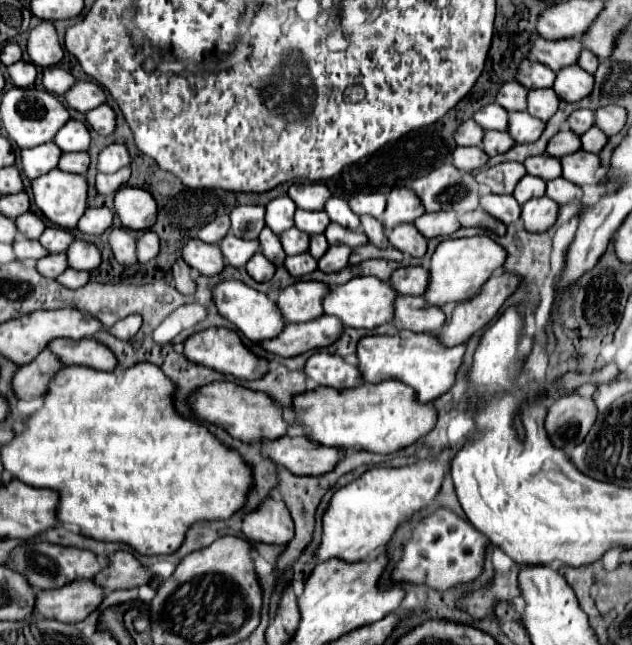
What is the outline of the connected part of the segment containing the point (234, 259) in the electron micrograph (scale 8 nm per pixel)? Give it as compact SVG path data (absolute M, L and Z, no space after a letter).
M229 233L221 243L221 251L225 261L231 267L245 267L245 263L259 251L259 241L243 241L239 237L235 237L233 233Z

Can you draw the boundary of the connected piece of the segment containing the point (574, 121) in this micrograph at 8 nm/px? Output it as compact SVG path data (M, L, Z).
M577 109L569 115L567 123L569 123L573 133L581 135L581 133L585 133L587 129L591 129L595 125L595 113L591 109Z

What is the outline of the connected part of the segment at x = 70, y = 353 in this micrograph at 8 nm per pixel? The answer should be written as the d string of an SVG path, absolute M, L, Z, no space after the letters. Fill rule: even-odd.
M55 339L55 341L49 343L49 349L55 355L59 355L65 365L87 365L87 367L93 367L93 369L99 369L99 371L115 371L117 365L119 365L113 351L97 339L79 339L79 341L75 341L75 339Z

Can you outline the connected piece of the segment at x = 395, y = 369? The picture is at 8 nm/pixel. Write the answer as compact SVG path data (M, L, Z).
M401 331L395 335L369 335L363 337L357 345L359 369L363 379L369 383L379 383L387 379L403 381L411 385L423 403L431 403L433 399L447 393L457 379L457 371L463 363L465 345L445 347L441 345L437 333L413 333Z

